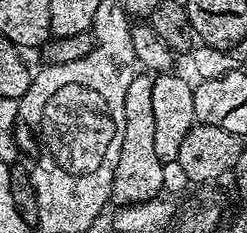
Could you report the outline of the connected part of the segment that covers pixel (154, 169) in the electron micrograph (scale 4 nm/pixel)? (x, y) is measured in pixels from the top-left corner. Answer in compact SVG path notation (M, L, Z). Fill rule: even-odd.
M137 72L126 91L126 131L122 139L122 155L118 155L118 167L114 167L114 183L111 200L117 206L137 205L161 196L162 167L154 151L154 111L152 110L152 77L147 72Z

